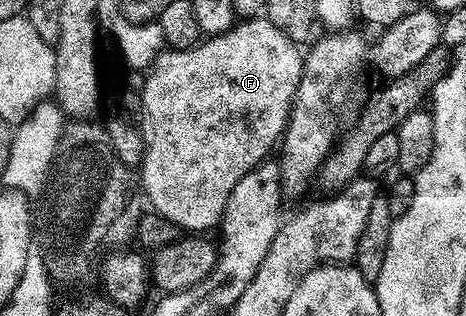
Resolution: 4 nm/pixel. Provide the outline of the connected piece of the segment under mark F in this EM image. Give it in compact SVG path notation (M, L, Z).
M248 17L248 18L245 18L245 19L244 19L244 20L243 20L243 21L240 21L240 22L237 22L237 23L236 23L236 24L235 24L235 25L234 25L234 26L233 26L233 27L231 27L231 28L230 28L230 30L228 30L228 31L227 31L227 33L225 33L225 34L224 34L224 35L213 35L213 36L211 36L211 37L208 37L208 38L205 38L205 39L204 39L204 40L203 40L203 41L201 41L201 42L199 42L199 43L197 43L197 44L196 44L196 46L194 46L194 47L191 47L191 48L190 48L190 49L186 49L186 50L185 50L185 51L173 51L173 50L171 50L171 49L164 49L164 50L162 50L162 51L161 51L161 52L160 52L160 54L159 54L159 55L158 55L158 56L157 56L157 58L156 58L156 59L155 59L155 60L153 60L153 62L152 62L152 63L151 63L151 66L150 66L150 70L149 70L149 71L148 71L148 72L147 72L147 74L145 74L145 75L144 75L144 76L146 76L146 77L145 77L145 79L144 79L144 91L143 91L143 90L142 90L142 115L143 115L143 118L145 118L145 117L146 117L146 118L148 118L148 127L147 127L147 126L146 126L146 146L145 146L145 148L144 148L144 158L143 158L143 160L142 160L142 166L141 166L141 167L140 167L140 168L139 168L139 171L138 171L138 179L139 179L139 182L140 182L140 183L141 183L141 184L142 184L142 191L143 191L143 194L144 194L144 195L145 195L145 196L146 196L146 199L147 199L147 195L146 195L146 194L148 194L148 199L149 199L149 201L150 201L150 202L152 202L152 203L149 203L149 204L150 204L150 207L151 207L151 210L154 210L154 211L157 211L157 212L158 212L158 214L160 214L160 215L161 215L161 216L162 216L162 217L166 217L166 218L167 218L167 219L169 219L169 220L170 220L170 221L174 221L174 222L175 222L175 223L176 223L176 224L178 224L178 225L179 225L179 226L180 226L180 227L181 227L181 228L182 228L182 229L183 229L183 230L184 230L184 231L185 231L185 232L188 232L188 233L204 233L204 232L207 232L207 231L204 231L204 230L206 230L206 229L207 229L207 227L212 227L212 228L215 228L215 227L216 227L216 226L217 226L217 224L219 224L219 221L220 221L220 217L221 217L221 215L223 215L223 214L224 214L224 210L225 210L225 209L226 209L226 201L227 201L227 200L228 200L228 198L229 198L229 197L230 197L230 189L234 189L234 185L238 185L238 181L242 181L242 177L246 177L246 173L250 173L250 172L251 172L251 171L252 171L252 170L253 170L253 169L255 169L255 167L257 167L257 165L258 165L258 164L259 164L259 163L262 163L262 162L265 162L265 160L267 160L267 159L268 159L268 158L269 158L269 155L268 155L268 150L270 150L270 149L271 149L271 147L272 147L272 146L274 146L274 145L275 145L275 143L276 143L276 146L277 146L277 143L278 143L278 140L279 140L279 139L280 139L280 138L281 138L281 136L283 136L283 133L284 133L284 129L285 129L285 127L287 127L287 126L288 126L288 115L289 115L289 114L290 114L290 112L291 112L291 111L292 111L292 102L293 102L293 101L295 101L295 100L296 100L296 90L297 90L297 89L298 89L298 85L299 85L299 84L300 84L300 78L301 78L301 77L302 77L302 69L303 69L303 68L304 68L304 55L303 55L303 54L302 54L302 51L301 51L301 48L300 48L300 47L299 47L299 46L298 46L298 44L296 44L296 43L295 43L295 42L294 42L294 41L290 41L290 37L286 37L286 33L282 33L282 29L278 29L278 28L277 28L277 27L275 27L275 25L274 25L274 24L273 24L273 23L271 23L271 22L270 22L270 21L269 21L269 20L268 20L268 18L267 18L267 17Z

